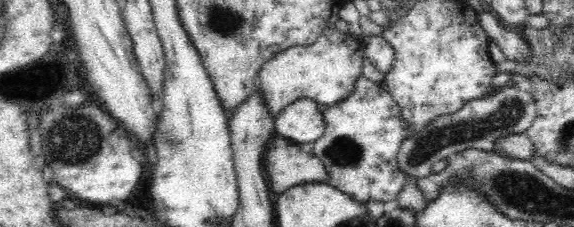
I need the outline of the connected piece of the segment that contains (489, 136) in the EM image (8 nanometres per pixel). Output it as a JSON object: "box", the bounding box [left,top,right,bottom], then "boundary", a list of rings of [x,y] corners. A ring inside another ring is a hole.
{"box":[397,85,537,178],"boundary":[[[514,85],[504,86],[491,90],[486,96],[470,100],[463,108],[453,114],[441,115],[434,118],[434,121],[426,124],[422,131],[414,132],[407,140],[401,143],[397,153],[399,170],[408,177],[425,178],[433,174],[433,164],[439,160],[447,159],[457,152],[467,150],[467,148],[478,148],[479,150],[498,152],[496,140],[507,135],[523,133],[531,126],[533,119],[537,116],[537,103],[529,89]]]}

